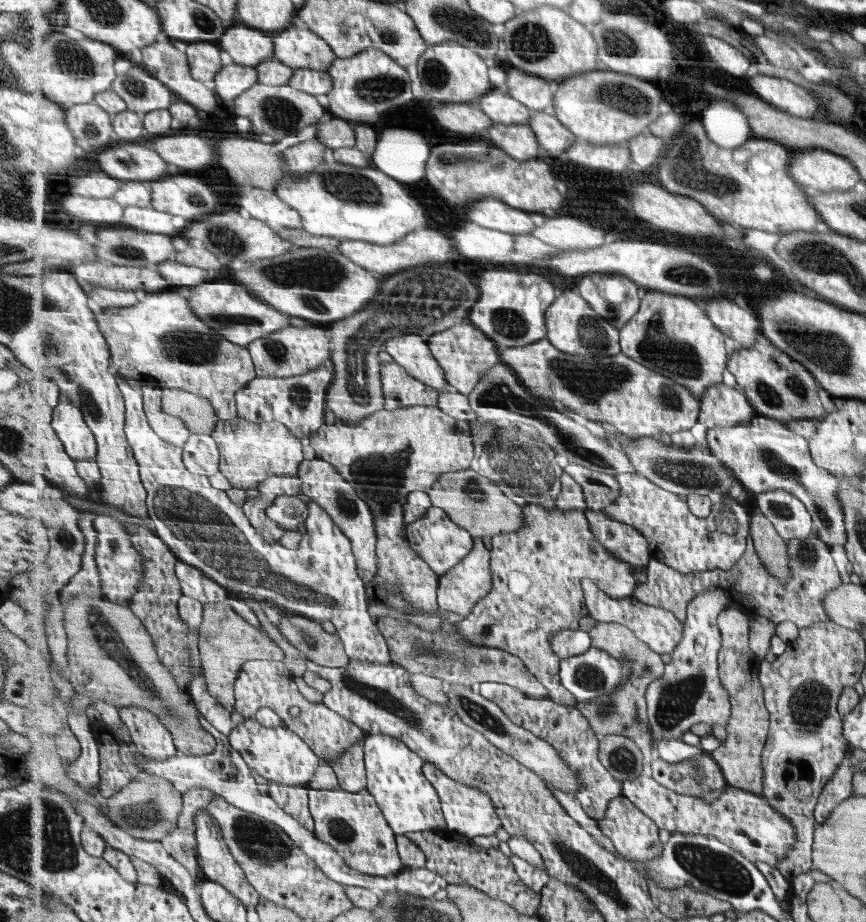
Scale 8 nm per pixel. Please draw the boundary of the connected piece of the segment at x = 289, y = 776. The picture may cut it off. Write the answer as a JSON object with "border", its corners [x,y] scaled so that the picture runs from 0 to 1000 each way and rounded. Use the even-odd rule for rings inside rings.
{"border":[[[288,779],[271,786],[264,800],[268,810],[281,819],[290,835],[311,847],[320,847],[327,851],[357,852],[357,846],[372,828],[357,807],[329,786],[307,789],[297,780]]]}

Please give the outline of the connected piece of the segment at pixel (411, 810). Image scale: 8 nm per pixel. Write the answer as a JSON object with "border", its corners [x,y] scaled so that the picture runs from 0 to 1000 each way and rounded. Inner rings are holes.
{"border":[[[442,796],[423,800],[421,826],[425,858],[431,861],[449,896],[457,906],[488,901],[513,901],[517,898],[508,861],[491,842],[491,825],[462,802]]]}

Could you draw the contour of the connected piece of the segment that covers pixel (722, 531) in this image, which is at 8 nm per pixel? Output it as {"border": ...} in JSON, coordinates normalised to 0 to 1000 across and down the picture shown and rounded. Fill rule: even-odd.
{"border":[[[736,513],[712,514],[716,540],[699,552],[701,561],[731,570],[749,589],[753,605],[791,623],[803,619],[842,618],[858,605],[865,592],[870,554],[842,540],[835,550],[816,562],[799,556],[793,542],[771,534]]]}

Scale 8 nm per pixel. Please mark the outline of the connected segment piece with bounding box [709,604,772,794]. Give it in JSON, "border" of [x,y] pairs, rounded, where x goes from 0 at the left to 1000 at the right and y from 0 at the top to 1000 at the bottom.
{"border":[[[845,656],[837,661],[829,669],[829,677],[833,682],[835,697],[830,709],[831,731],[835,736],[835,743],[842,747],[842,754],[845,757],[846,777],[842,780],[839,786],[841,798],[833,810],[820,816],[822,822],[830,828],[835,839],[842,851],[858,857],[879,861],[883,856],[882,842],[883,833],[881,831],[881,812],[887,805],[887,796],[890,787],[890,773],[888,772],[882,756],[882,744],[876,735],[878,721],[880,713],[874,711],[866,702],[866,674],[870,666],[864,662],[858,662]]]}

